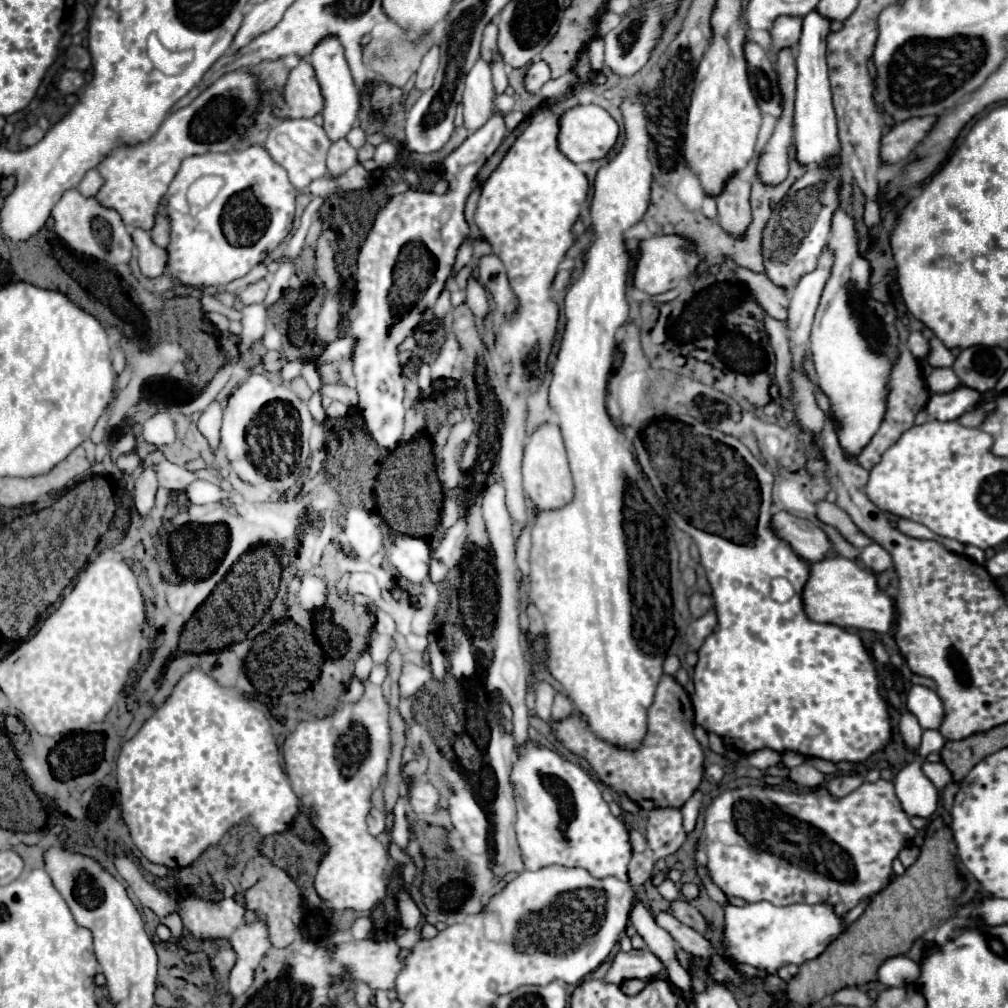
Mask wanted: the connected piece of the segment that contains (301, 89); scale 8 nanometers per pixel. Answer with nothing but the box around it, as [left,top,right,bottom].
[272,61,324,119]

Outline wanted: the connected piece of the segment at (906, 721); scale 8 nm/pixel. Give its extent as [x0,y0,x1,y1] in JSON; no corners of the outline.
[900,711,922,749]

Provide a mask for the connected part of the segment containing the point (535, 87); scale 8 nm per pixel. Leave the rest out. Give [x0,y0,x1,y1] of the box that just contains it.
[524,61,550,93]

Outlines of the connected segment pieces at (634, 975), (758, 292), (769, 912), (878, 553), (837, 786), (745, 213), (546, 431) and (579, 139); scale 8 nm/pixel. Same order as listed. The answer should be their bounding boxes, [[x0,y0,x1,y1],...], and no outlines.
[[604,949,664,985],[732,265,788,321],[706,901,844,989],[862,543,892,573],[826,773,864,797],[716,173,752,237],[522,423,572,509],[558,105,620,163]]

